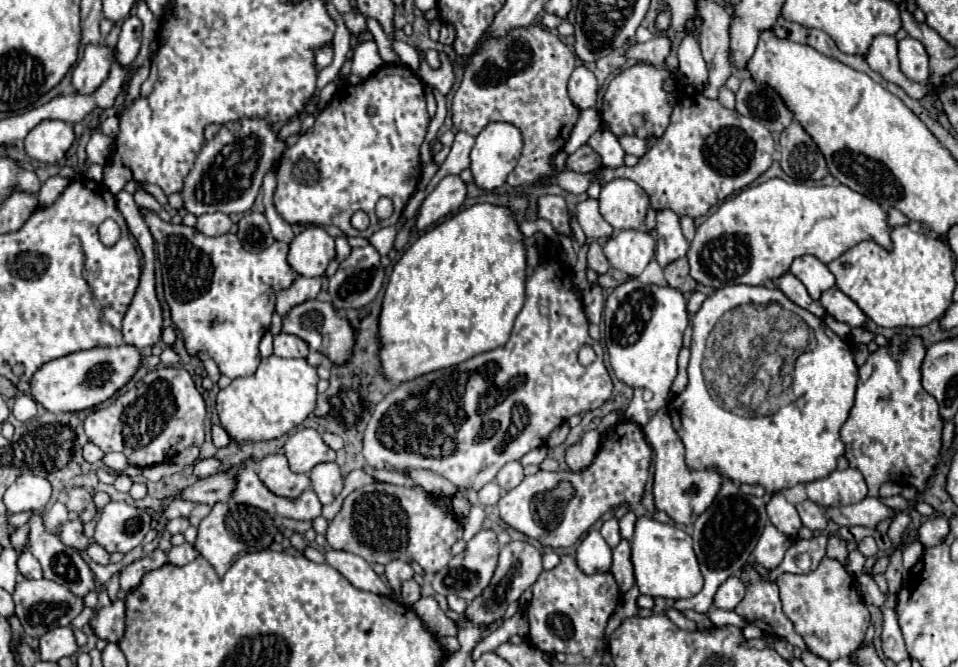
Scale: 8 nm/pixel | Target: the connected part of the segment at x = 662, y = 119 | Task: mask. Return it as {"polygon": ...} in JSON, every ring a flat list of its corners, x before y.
{"polygon":[[634,64,620,74,616,74,602,98,602,108,600,108,600,120,604,126,614,134,614,136,640,136,640,138,658,138,664,134,670,114,680,98,678,92,668,92,664,90,664,82,670,78,668,68,656,68,652,64]]}

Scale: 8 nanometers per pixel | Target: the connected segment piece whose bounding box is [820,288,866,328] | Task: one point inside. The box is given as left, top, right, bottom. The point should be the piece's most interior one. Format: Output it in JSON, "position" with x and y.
{"position":[836,303]}

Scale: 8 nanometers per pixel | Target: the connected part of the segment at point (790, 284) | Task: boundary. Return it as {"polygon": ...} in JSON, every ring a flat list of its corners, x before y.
{"polygon":[[782,274,782,276,774,278,772,282,774,282,774,286,780,288,792,302,796,302,798,306,802,306,802,308,806,308,808,312,816,314,818,318,826,314,824,308,822,308,818,302,814,302,814,300,810,298,810,294,806,292,804,284,802,284,796,276,792,276,792,274]]}

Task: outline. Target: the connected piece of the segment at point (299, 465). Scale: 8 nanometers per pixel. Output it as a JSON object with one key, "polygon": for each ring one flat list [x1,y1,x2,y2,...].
{"polygon":[[304,428,288,438,284,444,286,458,294,472,310,472,320,462,332,462,332,448,328,448,316,430]]}

